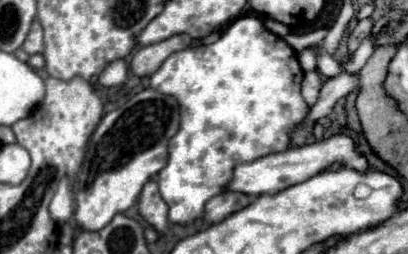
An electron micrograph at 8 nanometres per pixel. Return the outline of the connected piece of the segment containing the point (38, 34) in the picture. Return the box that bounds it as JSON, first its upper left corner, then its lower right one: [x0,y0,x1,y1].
[22,20,44,54]

